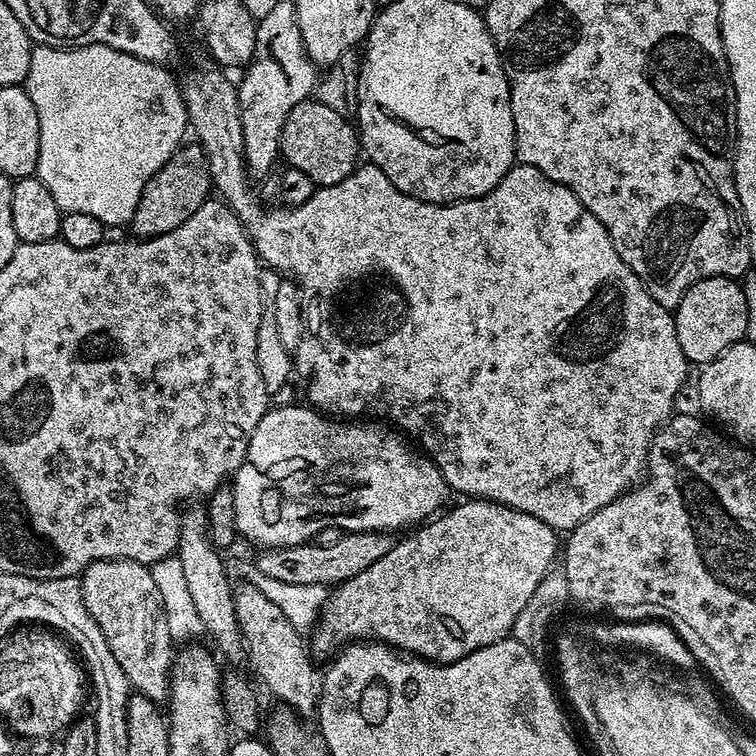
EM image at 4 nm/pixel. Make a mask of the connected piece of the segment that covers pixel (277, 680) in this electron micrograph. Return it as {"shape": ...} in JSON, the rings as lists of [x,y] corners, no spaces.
{"shape":[[[239,582],[233,587],[235,613],[243,634],[248,660],[269,694],[301,718],[315,717],[320,703],[320,676],[310,660],[303,635],[290,624],[282,610],[262,593],[257,583]]]}

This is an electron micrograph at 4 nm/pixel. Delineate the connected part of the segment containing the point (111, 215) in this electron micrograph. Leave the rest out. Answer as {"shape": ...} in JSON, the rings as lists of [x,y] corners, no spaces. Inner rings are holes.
{"shape":[[[36,44],[33,47],[26,87],[30,94],[30,102],[34,102],[34,110],[38,110],[38,126],[40,127],[36,175],[44,183],[46,190],[50,190],[54,202],[58,202],[61,213],[90,214],[93,218],[98,218],[98,222],[102,222],[105,226],[131,225],[134,210],[138,210],[138,202],[142,198],[142,190],[146,190],[146,182],[150,182],[150,178],[154,178],[154,174],[158,174],[158,170],[162,170],[164,163],[176,153],[176,149],[185,143],[186,133],[189,131],[188,107],[184,104],[177,77],[172,77],[168,71],[167,67],[151,64],[142,58],[134,58],[134,54],[114,50],[105,44],[91,44],[81,48],[51,48],[45,44]]]}

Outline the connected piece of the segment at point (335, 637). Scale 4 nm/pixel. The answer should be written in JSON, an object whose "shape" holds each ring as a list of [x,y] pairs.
{"shape":[[[468,498],[460,503],[464,504],[458,505],[457,508],[450,509],[451,507],[449,507],[443,514],[421,523],[415,530],[407,533],[409,536],[405,540],[400,540],[397,544],[395,541],[389,547],[388,552],[382,554],[382,558],[378,558],[378,562],[374,562],[374,566],[366,566],[366,570],[362,570],[362,574],[354,574],[354,578],[335,585],[331,589],[328,601],[320,609],[320,618],[310,632],[310,637],[312,636],[310,648],[313,653],[328,652],[327,654],[332,654],[343,648],[344,645],[353,642],[379,642],[389,644],[390,647],[409,656],[418,656],[421,660],[431,660],[433,664],[449,664],[458,658],[466,658],[470,654],[474,654],[474,650],[482,650],[482,646],[490,646],[499,640],[509,639],[518,614],[522,614],[522,606],[526,606],[526,602],[530,602],[534,590],[538,590],[538,582],[542,582],[542,578],[548,573],[549,568],[557,563],[557,529],[546,526],[546,522],[538,522],[538,518],[534,518],[534,514],[522,514],[518,510],[506,507],[505,504],[495,504],[492,500]]]}

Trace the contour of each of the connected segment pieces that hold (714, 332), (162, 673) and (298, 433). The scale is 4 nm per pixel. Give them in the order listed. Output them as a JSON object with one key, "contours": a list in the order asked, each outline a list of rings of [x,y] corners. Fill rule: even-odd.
{"contours":[[[[711,276],[694,282],[682,294],[674,309],[678,346],[686,354],[689,365],[703,366],[718,358],[730,346],[741,343],[747,337],[746,294],[743,283],[731,276]]],[[[99,560],[92,563],[82,573],[80,581],[86,608],[90,611],[91,617],[98,623],[102,634],[106,635],[109,657],[118,662],[127,676],[129,685],[139,695],[150,698],[156,704],[163,705],[168,698],[171,667],[176,656],[176,650],[166,621],[162,594],[159,593],[158,586],[155,585],[151,569],[136,560]]],[[[293,402],[283,406],[269,407],[268,413],[262,418],[262,422],[258,422],[258,426],[250,438],[250,446],[246,450],[246,458],[242,462],[242,466],[237,470],[234,479],[231,481],[232,493],[234,494],[236,531],[243,539],[245,536],[250,543],[257,544],[257,549],[285,548],[295,544],[306,544],[315,538],[324,527],[338,527],[343,529],[344,532],[392,534],[395,528],[405,527],[404,529],[407,529],[409,526],[419,525],[421,522],[435,517],[445,507],[444,499],[450,496],[450,489],[447,482],[444,481],[440,469],[427,456],[417,451],[399,431],[393,430],[380,422],[345,422],[340,418],[329,418],[311,406],[299,408],[298,405],[299,403]]]]}

